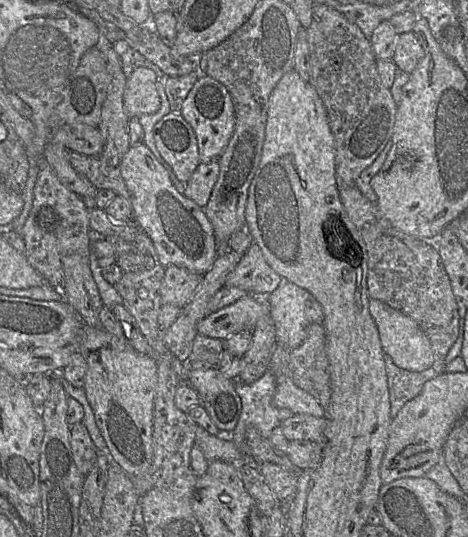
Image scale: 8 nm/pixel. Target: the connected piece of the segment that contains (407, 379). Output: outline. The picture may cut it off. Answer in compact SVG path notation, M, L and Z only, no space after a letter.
M383 353L383 359L387 375L390 417L392 420L408 401L420 393L424 383L439 373L432 366L420 372L401 369L385 353Z

